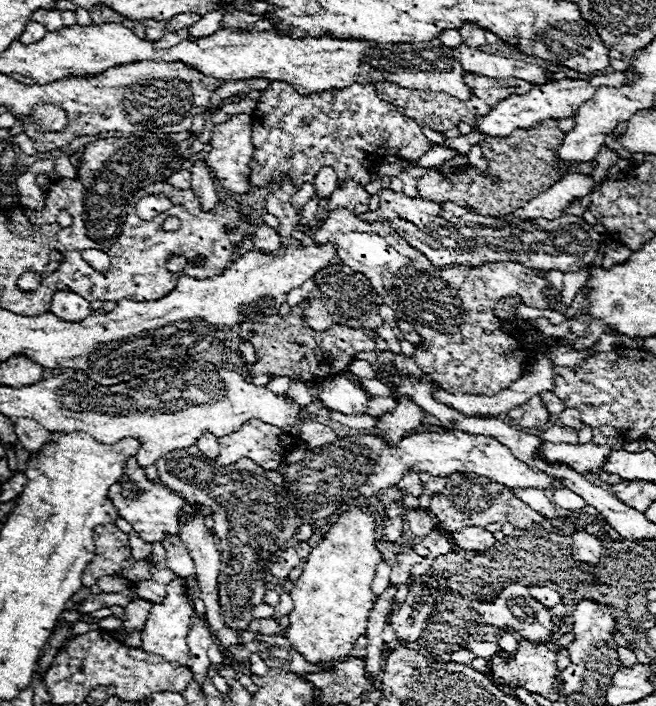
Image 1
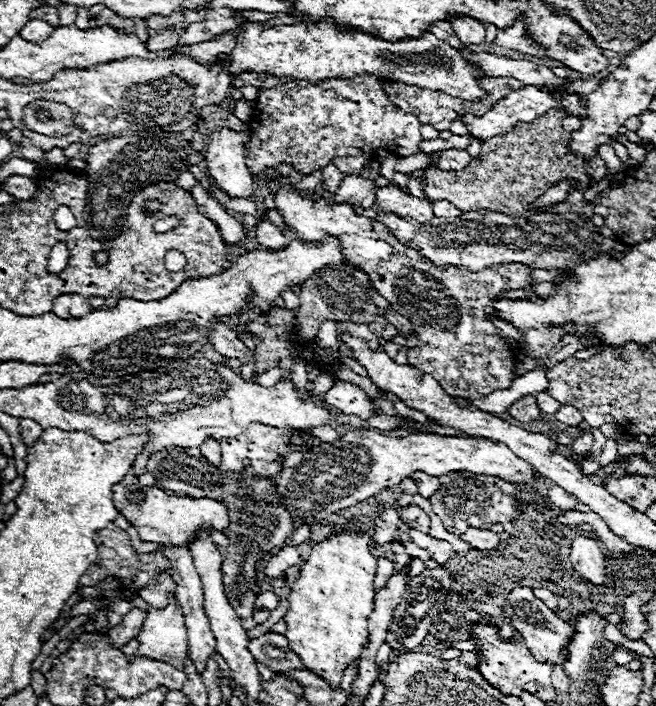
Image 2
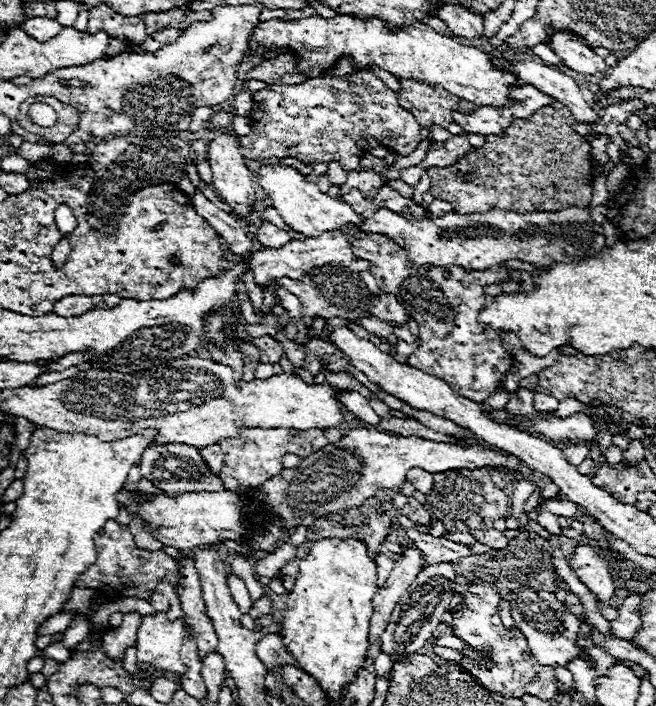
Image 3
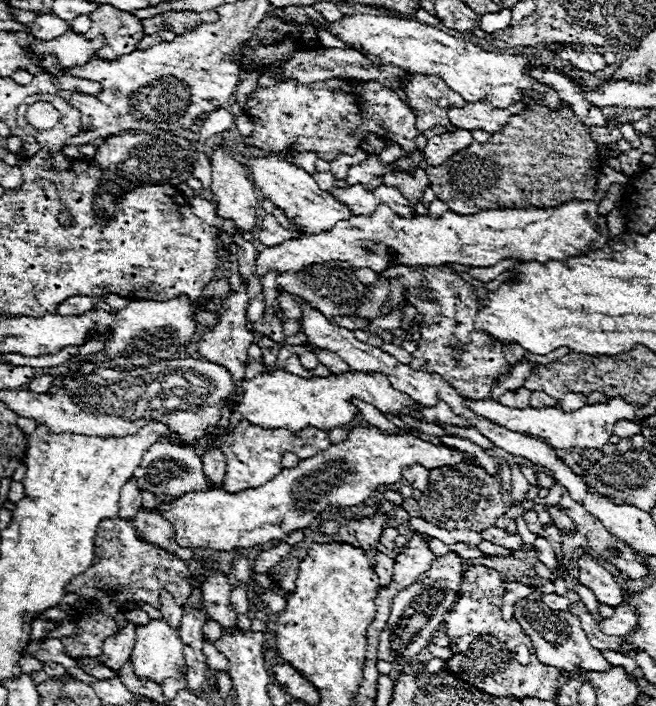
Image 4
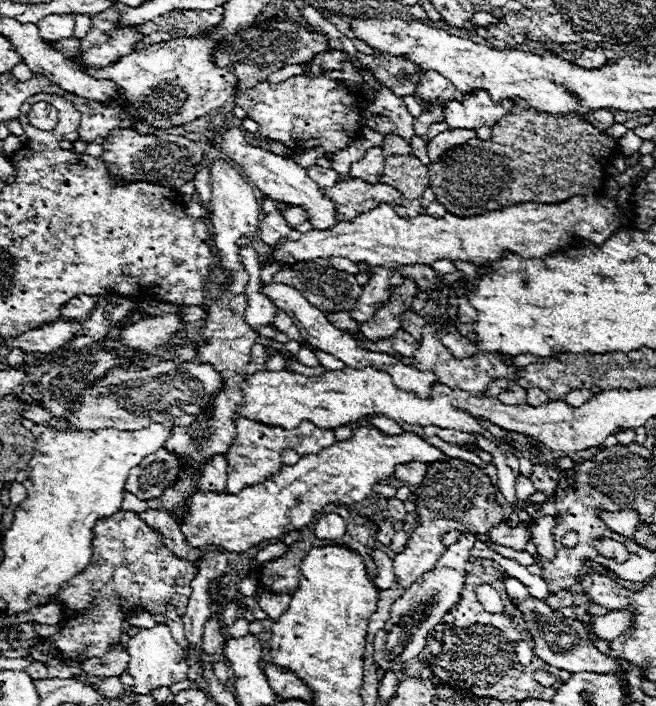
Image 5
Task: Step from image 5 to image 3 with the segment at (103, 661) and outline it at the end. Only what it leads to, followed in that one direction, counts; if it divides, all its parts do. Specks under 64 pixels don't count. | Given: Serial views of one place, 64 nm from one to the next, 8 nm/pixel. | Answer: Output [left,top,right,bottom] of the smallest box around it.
[102,612,142,660]

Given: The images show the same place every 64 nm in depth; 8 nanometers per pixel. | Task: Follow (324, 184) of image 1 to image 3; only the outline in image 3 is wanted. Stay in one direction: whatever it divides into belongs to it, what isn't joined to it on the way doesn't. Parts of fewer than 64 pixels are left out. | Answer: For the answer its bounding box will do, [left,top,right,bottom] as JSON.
[326,162,346,186]

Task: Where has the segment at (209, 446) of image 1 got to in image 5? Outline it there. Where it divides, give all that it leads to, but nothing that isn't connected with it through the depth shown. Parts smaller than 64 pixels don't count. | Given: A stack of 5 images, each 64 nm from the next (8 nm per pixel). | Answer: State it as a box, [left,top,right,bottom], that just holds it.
[198,454,226,492]

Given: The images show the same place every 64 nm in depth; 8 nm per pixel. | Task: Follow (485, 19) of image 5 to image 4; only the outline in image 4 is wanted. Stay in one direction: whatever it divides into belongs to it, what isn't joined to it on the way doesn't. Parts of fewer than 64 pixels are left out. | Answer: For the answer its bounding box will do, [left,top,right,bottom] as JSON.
[480,8,512,34]

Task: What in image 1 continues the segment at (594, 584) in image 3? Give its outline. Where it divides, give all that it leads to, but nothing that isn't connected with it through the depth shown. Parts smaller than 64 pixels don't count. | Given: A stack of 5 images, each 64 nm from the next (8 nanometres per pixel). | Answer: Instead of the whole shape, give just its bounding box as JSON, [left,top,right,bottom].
[572,526,602,564]

